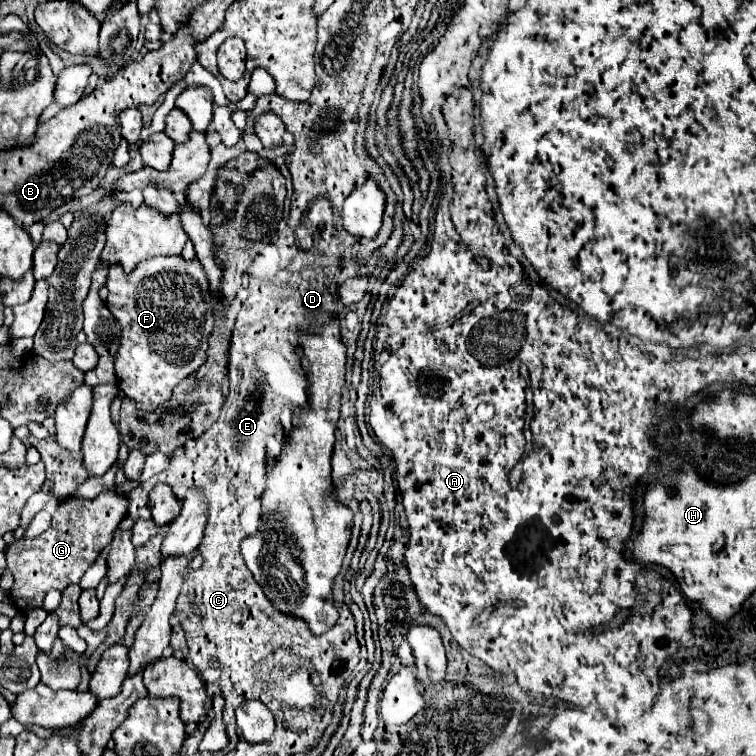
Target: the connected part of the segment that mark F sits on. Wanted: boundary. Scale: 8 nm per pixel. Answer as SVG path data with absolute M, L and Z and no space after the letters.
M169 256L143 260L129 276L121 266L111 266L105 286L109 288L109 298L105 304L123 326L121 348L115 360L117 384L127 398L137 402L139 410L155 412L159 404L171 398L173 388L183 378L199 370L207 360L207 336L213 330L213 294L209 292L209 280L201 268L201 262L187 262L181 256Z

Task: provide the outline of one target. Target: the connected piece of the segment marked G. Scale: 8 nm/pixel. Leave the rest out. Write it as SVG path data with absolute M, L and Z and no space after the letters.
M105 492L95 500L69 498L53 514L51 526L31 540L15 540L9 544L7 568L15 576L11 600L21 612L31 612L43 606L49 590L63 590L69 584L79 584L87 568L95 562L101 550L113 540L113 532L127 514L127 498L117 492Z

